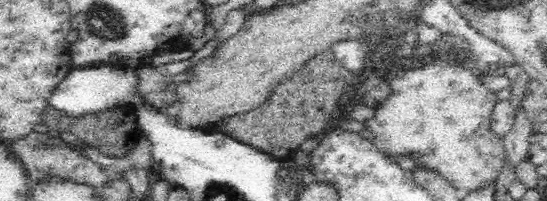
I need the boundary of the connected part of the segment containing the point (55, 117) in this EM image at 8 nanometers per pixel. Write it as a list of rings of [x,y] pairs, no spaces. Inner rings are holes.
[[[130,103],[115,105],[104,111],[95,111],[80,117],[72,117],[57,111],[52,112],[48,109],[49,107],[42,112],[42,123],[59,132],[66,131],[70,132],[70,134],[75,134],[79,139],[89,143],[106,156],[122,158],[135,148],[136,142],[138,142],[140,133],[139,124],[137,123],[138,115],[136,115],[136,107],[130,105]]]

